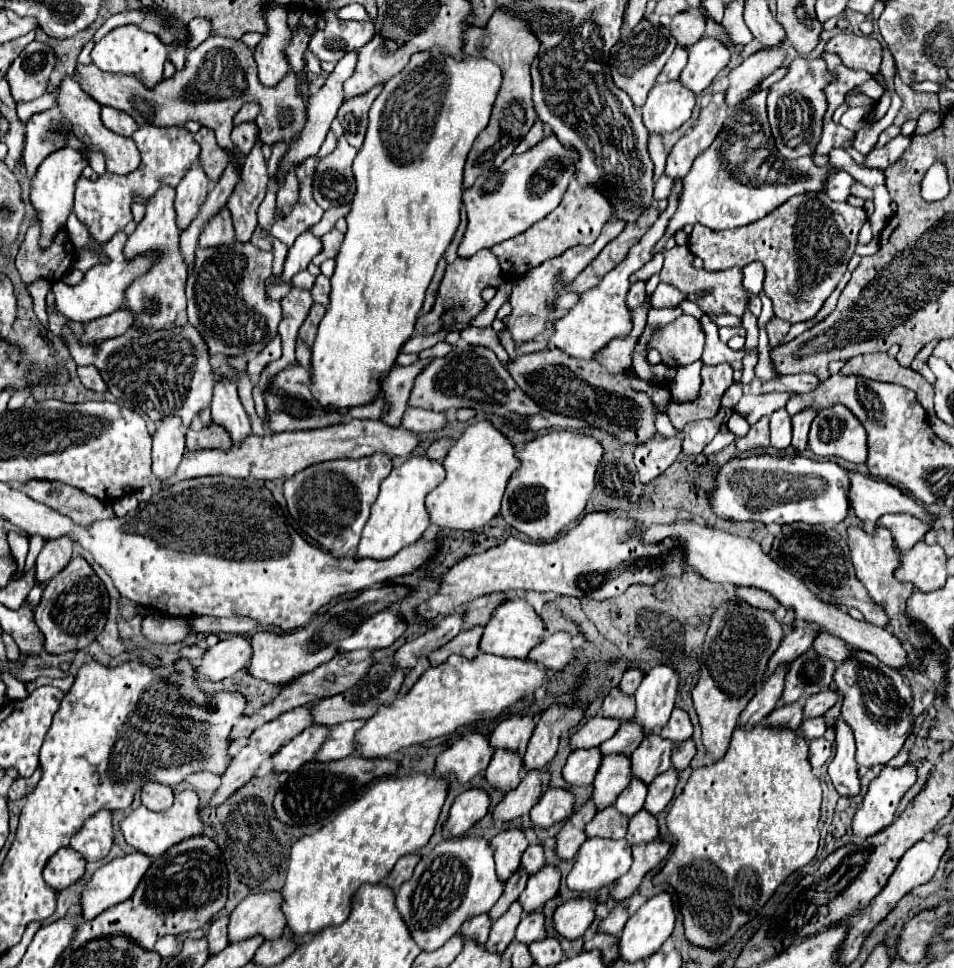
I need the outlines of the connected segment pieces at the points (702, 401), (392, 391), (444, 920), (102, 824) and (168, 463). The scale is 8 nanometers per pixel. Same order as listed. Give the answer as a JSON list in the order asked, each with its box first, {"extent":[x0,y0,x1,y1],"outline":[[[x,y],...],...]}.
[{"extent":[662,363,734,429],"outline":[[[727,363],[716,365],[716,367],[704,365],[698,399],[686,401],[686,403],[678,403],[670,399],[662,411],[670,417],[676,429],[684,429],[684,425],[690,421],[712,419],[720,409],[722,395],[734,383],[733,372],[733,368]]]},{"extent":[380,358,433,427],"outline":[[[433,358],[418,360],[408,367],[394,367],[384,379],[382,379],[382,397],[386,401],[386,411],[380,415],[380,421],[386,425],[400,427],[402,425],[402,413],[408,407],[408,395],[414,385],[414,377],[425,369]]]},{"extent":[396,837,504,951],"outline":[[[454,837],[438,843],[430,855],[420,859],[420,863],[416,865],[414,877],[396,891],[396,907],[404,923],[408,925],[416,945],[422,951],[436,951],[450,937],[458,933],[458,929],[466,919],[476,917],[476,913],[488,913],[492,905],[498,901],[498,897],[502,895],[502,889],[504,889],[504,883],[496,877],[490,843],[484,841],[482,837]]]},{"extent":[70,811,114,861],"outline":[[[100,811],[72,837],[70,847],[76,849],[86,861],[100,861],[108,855],[114,843],[112,811]]]},{"extent":[152,417,186,481],"outline":[[[166,417],[158,423],[158,429],[152,437],[152,473],[160,481],[168,481],[176,473],[186,451],[184,433],[186,429],[182,427],[180,417]]]}]

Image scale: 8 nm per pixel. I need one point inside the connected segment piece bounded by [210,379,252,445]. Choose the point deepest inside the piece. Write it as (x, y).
(226, 408)

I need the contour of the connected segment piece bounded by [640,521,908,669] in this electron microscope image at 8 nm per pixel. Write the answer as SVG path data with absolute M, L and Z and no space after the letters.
M676 521L676 523L668 523L668 525L650 525L650 527L642 527L642 539L646 543L658 543L666 537L672 537L674 541L680 539L686 551L686 563L690 567L696 567L700 571L702 577L706 577L708 581L714 583L732 583L732 585L744 585L744 587L758 587L764 589L766 593L770 593L782 607L786 607L788 611L794 611L796 621L810 621L820 625L824 631L844 639L848 645L870 651L872 655L876 655L882 663L900 669L902 665L906 665L906 651L902 649L900 641L888 631L882 629L878 625L868 625L866 621L856 621L852 619L846 609L826 603L820 597L816 597L802 579L798 579L796 575L792 575L790 571L782 569L776 561L772 561L770 555L766 555L762 551L762 547L748 539L748 537L738 537L732 533L724 533L720 529L714 527L702 527L702 525L692 525L686 521Z

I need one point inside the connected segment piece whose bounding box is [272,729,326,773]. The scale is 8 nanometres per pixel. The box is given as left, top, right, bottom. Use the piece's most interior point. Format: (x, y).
(294, 754)

